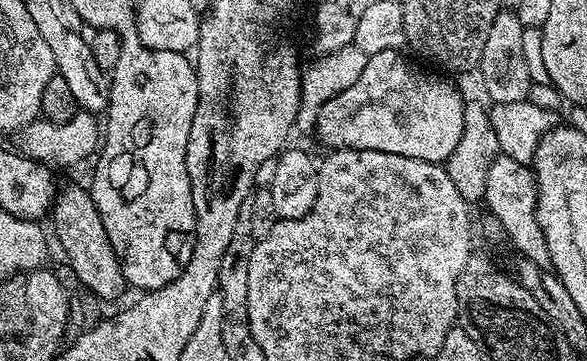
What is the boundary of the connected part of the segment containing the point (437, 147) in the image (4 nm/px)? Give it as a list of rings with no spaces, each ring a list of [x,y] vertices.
[[[386,50],[385,52],[377,52],[368,57],[365,69],[361,71],[361,76],[357,80],[357,84],[349,84],[349,88],[345,88],[345,92],[341,92],[337,96],[333,96],[319,110],[319,119],[315,122],[317,135],[321,141],[331,150],[372,150],[373,152],[393,152],[397,156],[409,156],[417,160],[425,160],[426,162],[434,162],[436,164],[446,163],[447,157],[453,152],[453,148],[457,148],[457,140],[461,140],[463,135],[463,125],[465,124],[465,98],[459,95],[459,90],[451,82],[442,82],[435,74],[426,74],[423,70],[418,70],[413,63],[397,50]]]

